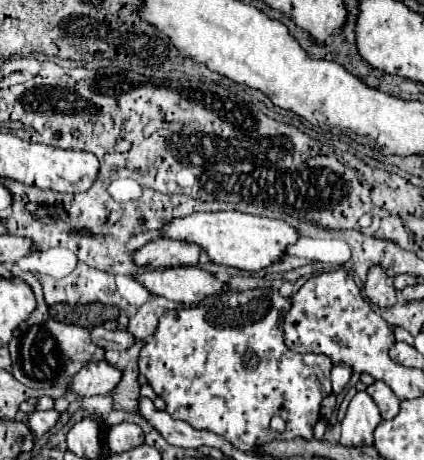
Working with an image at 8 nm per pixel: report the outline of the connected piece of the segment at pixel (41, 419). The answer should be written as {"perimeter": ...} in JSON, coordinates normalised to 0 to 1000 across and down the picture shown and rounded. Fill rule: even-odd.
{"perimeter":[[[116,889],[116,893],[83,893],[68,902],[68,915],[64,924],[83,937],[87,950],[97,950],[106,937],[116,937],[130,920],[134,920],[134,907],[139,898],[130,889]]]}

